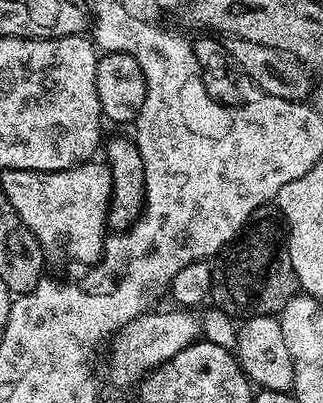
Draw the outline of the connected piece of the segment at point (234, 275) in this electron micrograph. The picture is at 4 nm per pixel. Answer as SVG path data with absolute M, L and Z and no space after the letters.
M265 219L262 223L256 223L246 226L245 230L216 256L212 264L212 306L232 317L277 317L284 306L299 293L297 274L289 256L289 236L282 220Z

